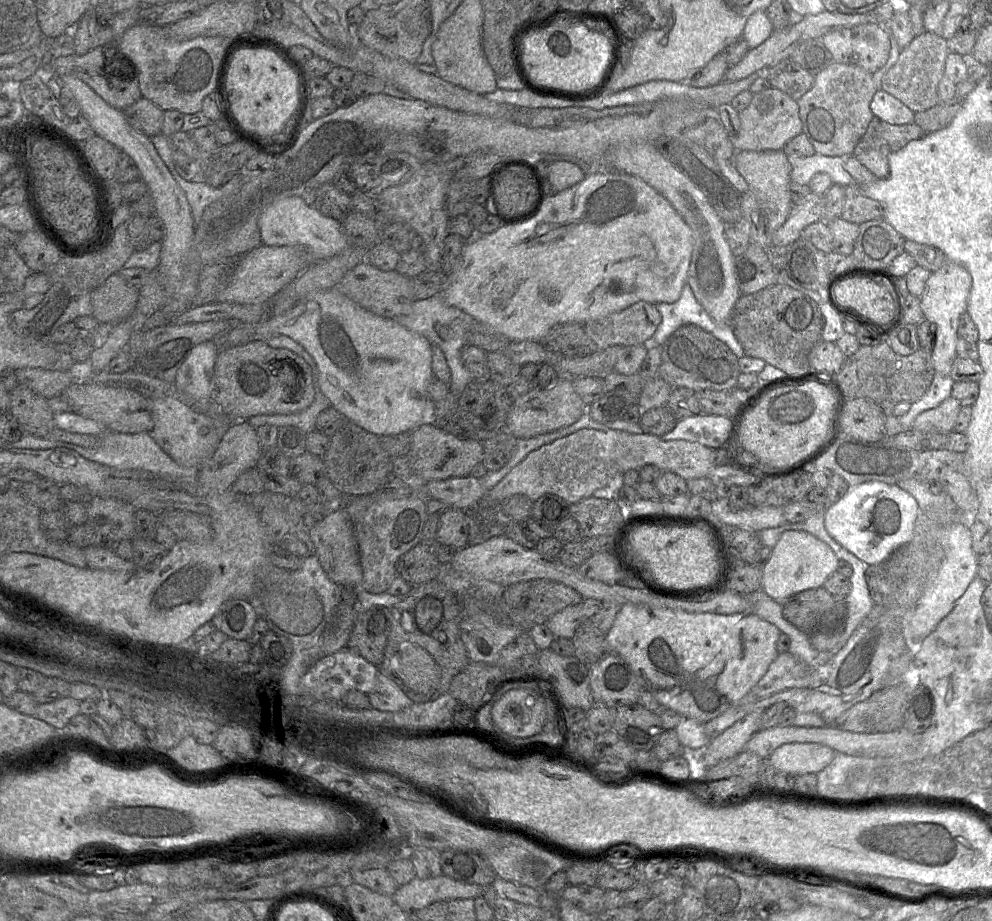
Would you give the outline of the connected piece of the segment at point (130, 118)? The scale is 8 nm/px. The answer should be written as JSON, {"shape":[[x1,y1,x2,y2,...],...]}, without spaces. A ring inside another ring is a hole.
{"shape":[[140,98,122,110,130,126,146,136,161,133,164,111,150,100]]}

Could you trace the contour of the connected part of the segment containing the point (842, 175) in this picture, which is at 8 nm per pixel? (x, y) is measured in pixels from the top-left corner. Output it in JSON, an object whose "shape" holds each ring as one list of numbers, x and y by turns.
{"shape":[[815,153,808,157,788,155,787,159,792,167,791,181,799,185,809,184,816,173,826,173,830,176,833,184,847,187,854,184,852,176,844,169,843,160,845,157,824,156]]}

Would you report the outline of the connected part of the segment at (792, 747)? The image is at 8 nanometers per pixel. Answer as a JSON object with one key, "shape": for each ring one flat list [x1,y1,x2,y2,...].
{"shape":[[787,743,776,748,766,761,775,771,788,775,816,774,831,763,835,753,821,743]]}

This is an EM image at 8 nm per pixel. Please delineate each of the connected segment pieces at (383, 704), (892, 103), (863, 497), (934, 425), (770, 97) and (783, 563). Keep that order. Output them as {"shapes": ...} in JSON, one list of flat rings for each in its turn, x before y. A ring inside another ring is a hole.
{"shapes":[[[380,671,376,686,368,696,372,707,389,713,400,711,413,703,398,684]],[[877,90,871,100,872,114,891,125,910,124,915,113,900,100,883,90]],[[868,482,849,486,846,494,823,513,828,534,867,565,879,564,912,540,919,507,914,497,898,485]],[[950,396,937,407,921,412,914,420,912,428,921,432,950,432,961,409,958,400]],[[776,88,753,94,750,104,739,113,740,130,732,138,736,151,783,150,785,144,802,133,802,122,796,100]],[[790,530,781,534,770,558,762,567,761,589,773,600,784,602,787,598,809,589,823,587,825,580,837,569,838,558,831,548,805,531]]]}

